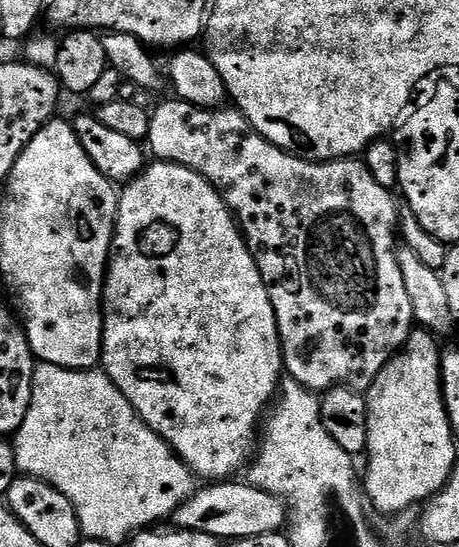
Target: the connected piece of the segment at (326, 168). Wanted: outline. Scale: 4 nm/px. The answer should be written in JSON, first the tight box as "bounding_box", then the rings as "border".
{"bounding_box":[145,98,415,394],"border":[[[170,98],[159,104],[151,112],[149,134],[145,141],[156,161],[165,164],[183,164],[189,170],[201,174],[213,185],[223,197],[227,208],[240,226],[247,249],[253,254],[257,266],[261,270],[261,278],[269,290],[269,298],[273,302],[273,314],[277,318],[279,341],[283,347],[283,367],[286,375],[295,380],[308,392],[322,394],[331,388],[354,388],[355,391],[366,393],[377,374],[391,361],[395,353],[407,343],[413,331],[415,319],[413,306],[409,306],[409,294],[405,294],[405,278],[401,274],[399,253],[397,251],[397,229],[400,227],[400,209],[391,197],[392,193],[385,186],[377,186],[373,182],[373,174],[369,174],[366,163],[359,158],[345,160],[324,160],[312,162],[299,156],[291,156],[285,150],[273,146],[251,125],[242,112],[234,106],[221,108],[194,108],[189,102],[178,98]]]}

